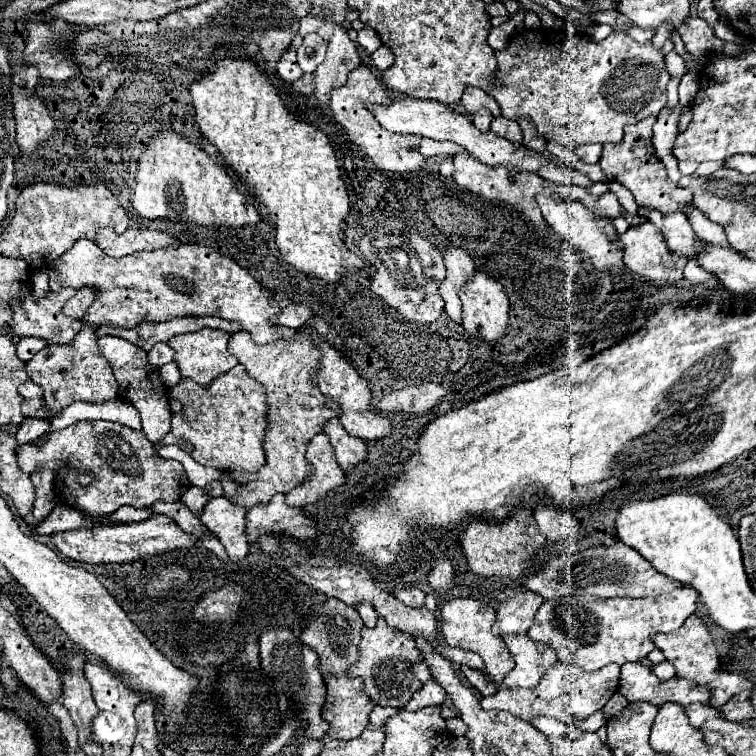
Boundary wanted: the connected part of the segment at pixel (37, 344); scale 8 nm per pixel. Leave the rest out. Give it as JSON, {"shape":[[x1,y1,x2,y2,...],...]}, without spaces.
{"shape":[[21,338,17,344,17,352,21,360,29,360,31,356,35,356,43,346,47,346,47,340,43,338]]}

